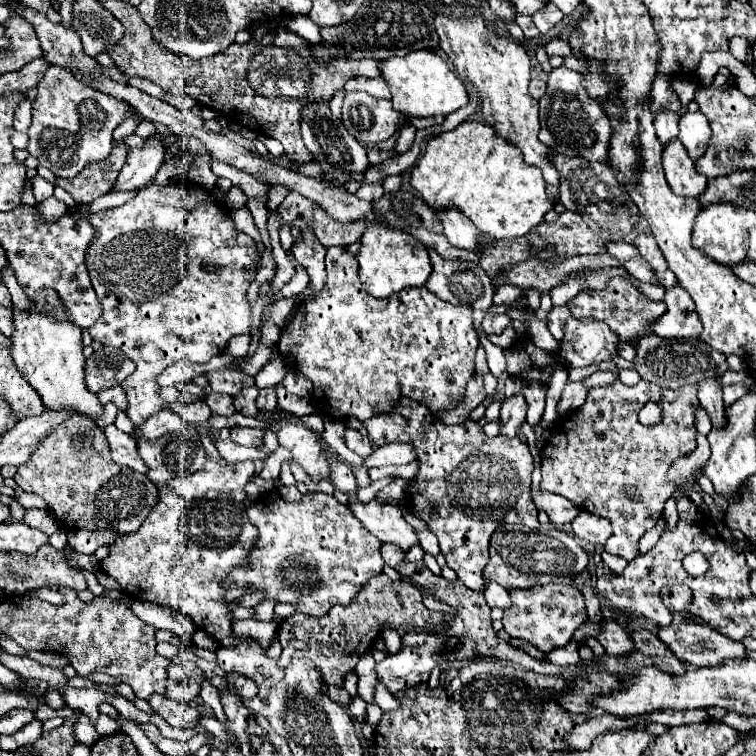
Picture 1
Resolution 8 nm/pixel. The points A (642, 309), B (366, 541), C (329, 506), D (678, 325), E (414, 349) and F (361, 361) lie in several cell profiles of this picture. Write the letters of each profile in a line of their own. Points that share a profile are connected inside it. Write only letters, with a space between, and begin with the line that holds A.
A
B C
D
E F

